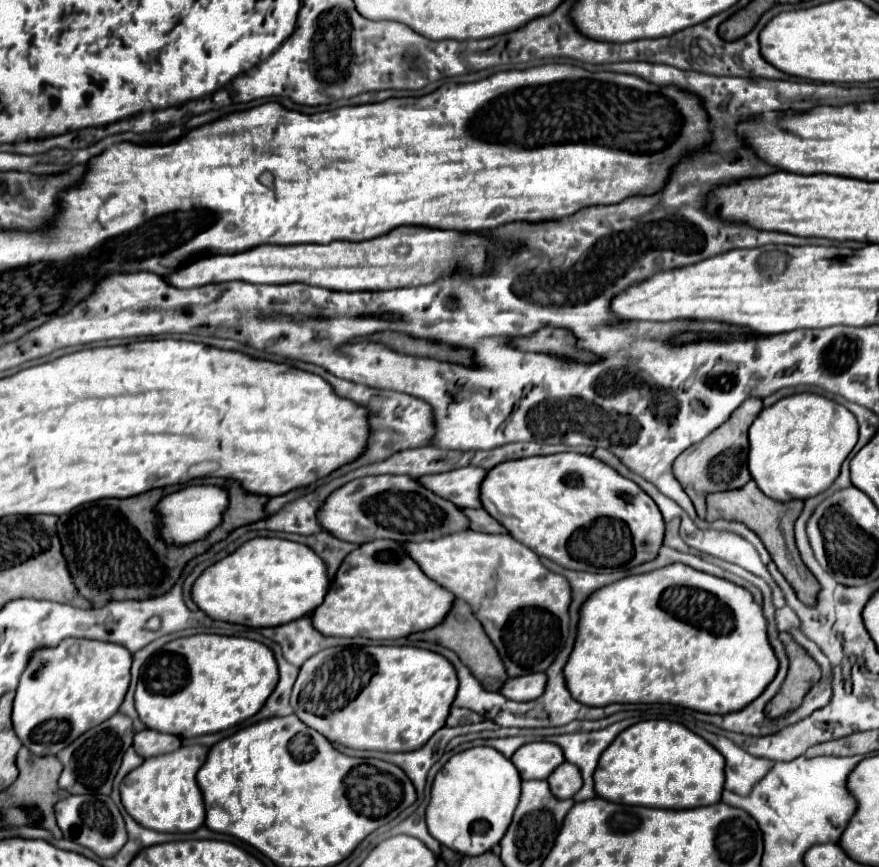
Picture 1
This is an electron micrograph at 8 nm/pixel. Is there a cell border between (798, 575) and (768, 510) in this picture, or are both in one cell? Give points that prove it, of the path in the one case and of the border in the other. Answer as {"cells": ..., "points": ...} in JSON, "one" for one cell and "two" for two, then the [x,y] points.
{"cells":"one","points":[[794,574]]}

